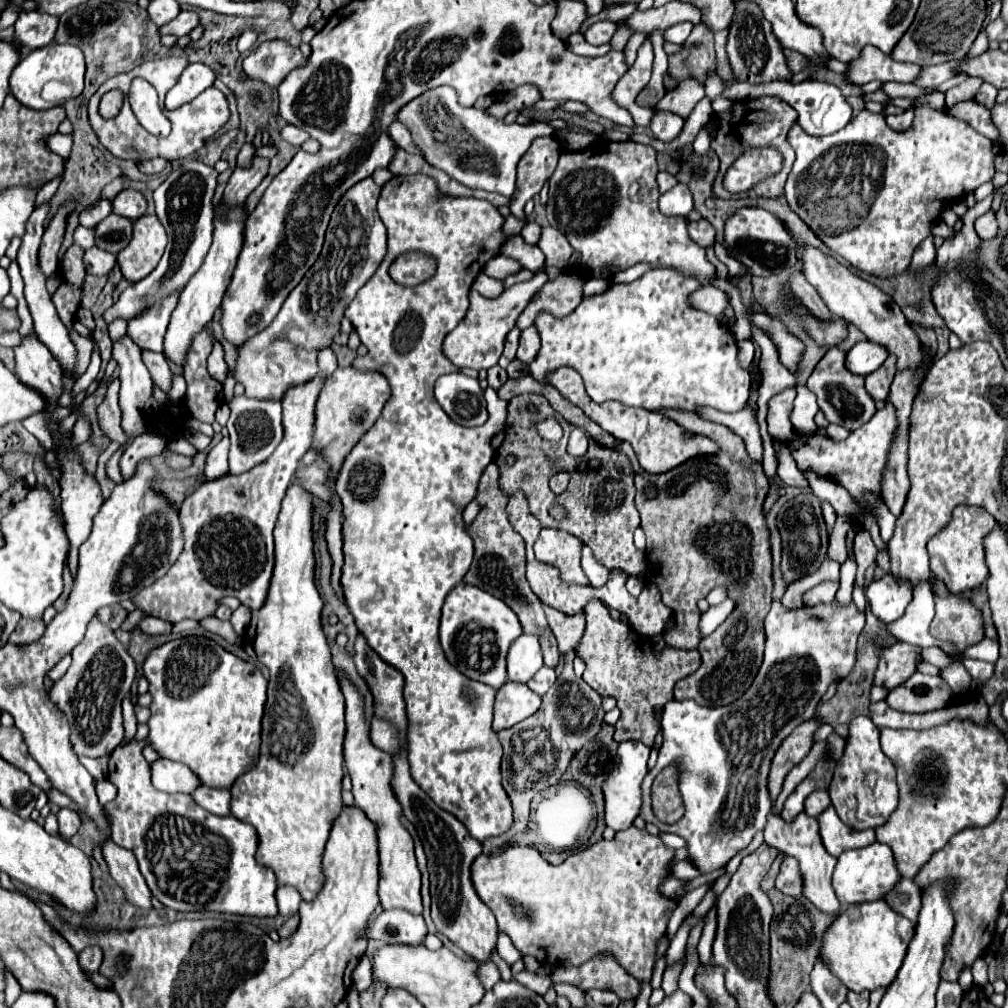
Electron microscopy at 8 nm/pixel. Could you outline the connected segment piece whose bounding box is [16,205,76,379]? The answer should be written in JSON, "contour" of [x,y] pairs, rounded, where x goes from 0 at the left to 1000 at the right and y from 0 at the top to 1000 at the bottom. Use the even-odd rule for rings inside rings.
{"contour":[[[42,203],[40,207],[34,207],[34,211],[30,213],[28,221],[26,221],[26,233],[22,235],[22,245],[18,249],[18,265],[20,265],[20,273],[24,277],[24,295],[26,295],[26,301],[30,305],[30,311],[32,311],[32,316],[34,316],[34,326],[36,326],[36,332],[38,336],[50,346],[52,354],[56,354],[56,358],[60,360],[62,368],[65,374],[75,374],[73,366],[75,366],[75,344],[71,342],[71,336],[69,336],[69,326],[60,318],[58,311],[56,311],[56,305],[52,303],[52,295],[50,291],[46,289],[46,277],[44,277],[44,271],[40,271],[40,265],[38,265],[38,247],[40,247],[40,239],[42,239],[42,231],[44,231],[44,217],[46,217],[46,211],[48,211],[48,203]]]}

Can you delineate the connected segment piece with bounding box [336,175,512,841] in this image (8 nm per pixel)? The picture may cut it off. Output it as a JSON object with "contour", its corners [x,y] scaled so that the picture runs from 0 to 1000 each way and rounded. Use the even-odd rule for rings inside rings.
{"contour":[[[423,174],[389,176],[379,186],[375,213],[385,229],[385,251],[377,267],[373,267],[367,279],[345,303],[343,314],[349,318],[359,340],[365,344],[365,350],[355,354],[349,362],[381,370],[387,378],[389,394],[383,400],[377,418],[373,418],[373,422],[341,455],[333,477],[333,489],[337,491],[341,511],[341,561],[337,580],[343,602],[363,638],[377,650],[379,656],[393,662],[403,674],[403,733],[409,773],[437,803],[458,814],[470,832],[480,834],[484,830],[498,828],[508,818],[508,799],[496,773],[498,739],[488,725],[492,686],[476,676],[464,678],[464,674],[444,658],[435,636],[435,618],[442,590],[458,576],[468,559],[470,543],[460,525],[458,507],[466,497],[470,497],[474,477],[484,459],[490,455],[492,445],[488,443],[488,434],[500,426],[504,400],[484,383],[480,387],[484,418],[478,424],[456,424],[442,414],[431,396],[431,380],[437,372],[452,368],[452,364],[437,348],[438,338],[460,316],[464,309],[464,289],[472,273],[496,251],[504,233],[498,229],[500,215],[488,201],[470,195],[437,193],[431,178]],[[409,247],[435,255],[435,269],[429,277],[417,281],[415,285],[399,285],[387,275],[385,265],[395,253]]]}

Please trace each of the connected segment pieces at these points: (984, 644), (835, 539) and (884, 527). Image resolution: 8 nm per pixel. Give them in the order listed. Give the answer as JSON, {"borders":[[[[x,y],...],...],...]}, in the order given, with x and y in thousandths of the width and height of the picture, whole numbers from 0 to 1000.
{"borders":[[[[977,632],[971,638],[958,643],[956,652],[988,658],[991,652],[991,637]]],[[[830,512],[827,524],[822,531],[822,542],[820,552],[835,560],[840,555],[838,534],[843,523],[844,516],[840,513]]],[[[873,499],[873,505],[869,505],[869,507],[873,507],[871,511],[871,523],[873,523],[873,531],[875,531],[875,535],[881,539],[883,535],[885,535],[885,529],[887,529],[887,519],[889,519],[889,513],[881,507],[881,503],[877,501],[877,499]]]]}

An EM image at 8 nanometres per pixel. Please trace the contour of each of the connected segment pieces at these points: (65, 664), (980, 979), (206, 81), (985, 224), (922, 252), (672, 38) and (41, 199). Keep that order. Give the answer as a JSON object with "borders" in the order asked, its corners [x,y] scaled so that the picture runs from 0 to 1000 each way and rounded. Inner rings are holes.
{"borders":[[[[65,650],[65,652],[63,652],[63,654],[62,654],[62,656],[60,656],[60,658],[58,658],[58,660],[56,660],[56,662],[54,662],[50,668],[48,668],[48,672],[50,672],[50,674],[54,674],[54,676],[58,676],[58,674],[60,674],[65,668],[70,659],[70,655],[70,650]]],[[[974,949],[968,953],[968,957],[964,957],[964,967],[966,967],[968,977],[976,979],[980,975],[980,957],[978,957],[978,953]]],[[[188,63],[183,68],[179,80],[167,90],[167,94],[165,94],[165,106],[171,110],[171,108],[190,100],[202,88],[210,86],[212,78],[214,78],[214,74],[212,74],[212,70],[206,64],[202,64],[202,63]]],[[[982,207],[980,211],[976,211],[974,215],[970,215],[968,217],[968,221],[966,221],[966,225],[968,225],[968,229],[970,229],[970,233],[974,235],[974,237],[986,237],[988,235],[988,231],[990,231],[990,223],[988,223],[988,209],[986,207]]],[[[925,235],[917,237],[913,241],[913,245],[907,249],[907,257],[905,257],[905,269],[915,269],[915,267],[921,267],[925,261],[927,261],[927,253],[929,253],[929,247],[927,247],[927,241],[925,241]]],[[[673,23],[659,31],[659,39],[665,43],[671,43],[671,45],[677,45],[677,43],[681,43],[685,31],[687,31],[687,23]]],[[[54,178],[54,180],[48,182],[44,188],[40,188],[38,193],[36,193],[36,201],[34,201],[34,205],[40,205],[42,201],[46,201],[46,199],[54,193],[54,189],[58,188],[58,184],[60,184],[60,178]]]]}

